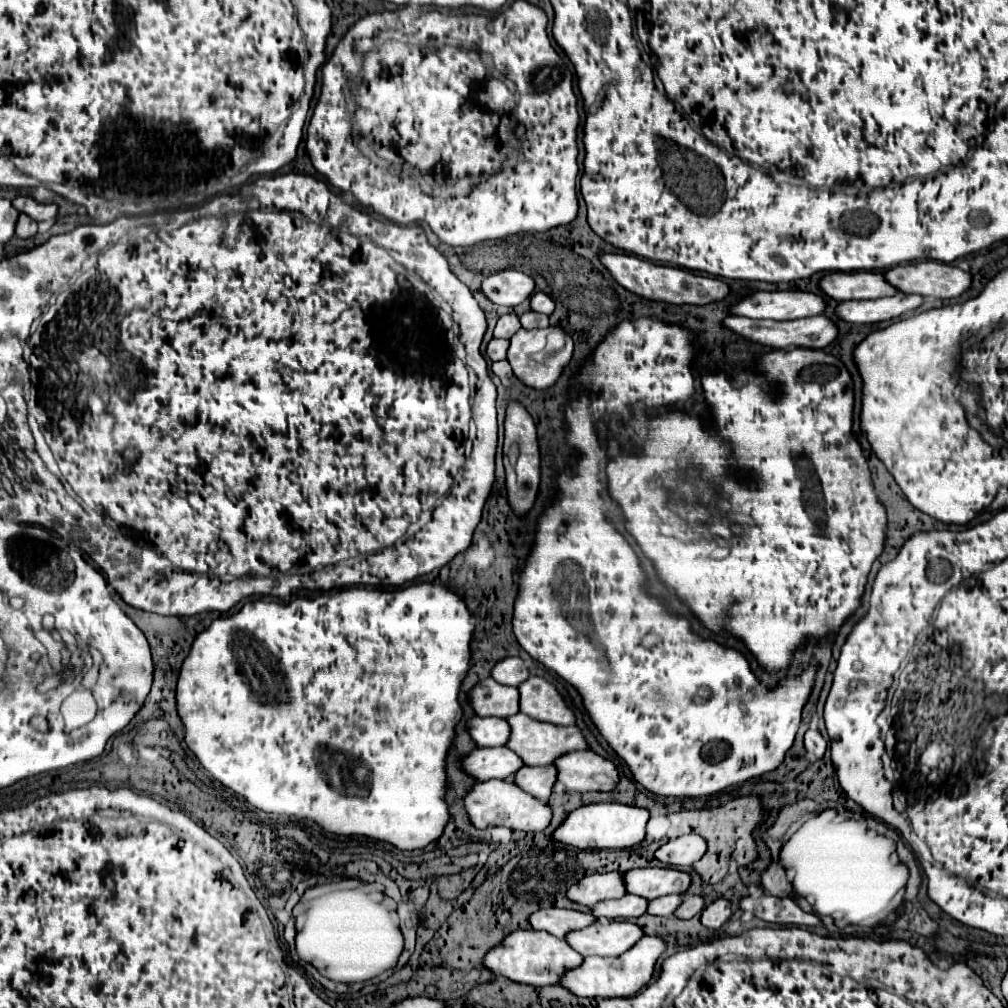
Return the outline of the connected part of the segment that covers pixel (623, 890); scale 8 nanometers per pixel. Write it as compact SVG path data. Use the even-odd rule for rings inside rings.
M621 871L595 873L589 877L583 877L567 891L567 897L571 901L581 903L585 907L593 907L607 899L619 899L623 895L627 895L627 887Z

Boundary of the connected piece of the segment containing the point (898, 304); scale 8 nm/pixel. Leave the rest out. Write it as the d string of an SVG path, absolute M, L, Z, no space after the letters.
M897 293L897 297L883 297L873 301L847 301L837 307L837 315L849 323L881 323L897 319L923 305L921 295Z

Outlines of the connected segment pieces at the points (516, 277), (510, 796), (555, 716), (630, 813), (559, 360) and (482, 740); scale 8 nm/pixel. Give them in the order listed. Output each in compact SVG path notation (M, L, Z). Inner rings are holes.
M513 269L499 271L491 277L487 277L481 285L481 291L497 305L515 307L523 303L527 297L533 295L535 283L529 275Z
M501 779L477 783L473 787L473 791L465 797L465 805L467 805L467 813L471 817L471 823L477 829L503 825L503 827L509 827L515 831L545 831L553 817L551 807L547 803L525 793L519 785L513 785L511 781L501 781Z
M529 677L519 687L521 693L521 711L539 721L547 721L553 725L575 725L575 713L567 707L563 695L557 691L553 683L543 677Z
M593 803L575 809L553 833L553 839L579 849L627 849L639 845L645 839L647 821L647 809L623 803Z
M519 329L511 337L511 347L507 351L507 361L511 363L513 373L533 389L547 389L553 385L573 355L573 341L567 337L563 349L535 361L535 353L539 355L545 349L547 333L549 329Z
M473 717L469 721L469 733L479 747L501 747L511 737L507 719L499 717Z

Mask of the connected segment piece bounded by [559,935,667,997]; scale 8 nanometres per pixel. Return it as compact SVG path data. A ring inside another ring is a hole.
M645 935L637 945L619 957L585 957L585 965L565 973L559 985L565 985L571 993L579 997L631 997L641 991L653 977L657 959L665 953L667 943L659 935Z

